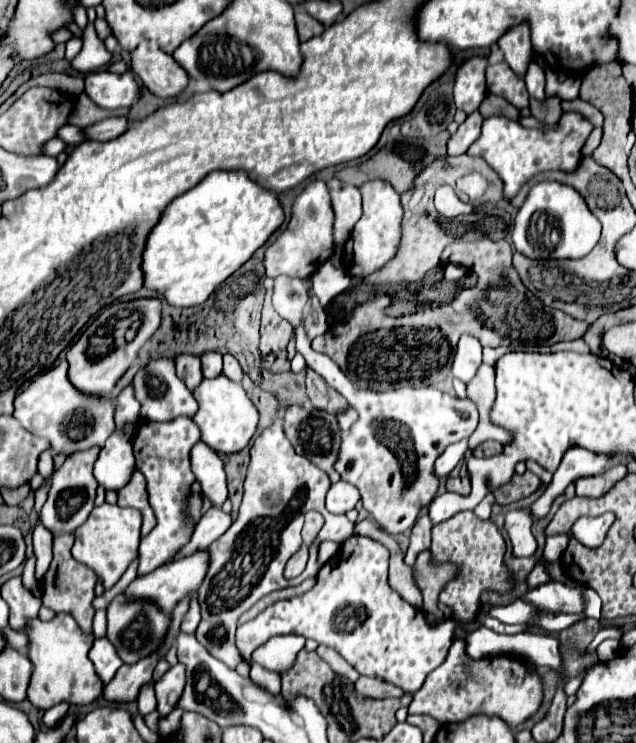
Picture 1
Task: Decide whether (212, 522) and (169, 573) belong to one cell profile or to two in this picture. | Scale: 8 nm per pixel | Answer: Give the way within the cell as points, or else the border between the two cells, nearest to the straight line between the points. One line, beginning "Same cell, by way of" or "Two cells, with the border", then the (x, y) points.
Two cells, with the border (166, 563), (170, 564), (170, 562), (174, 562), (174, 560), (186, 558), (187, 555), (194, 554), (196, 550), (209, 548)

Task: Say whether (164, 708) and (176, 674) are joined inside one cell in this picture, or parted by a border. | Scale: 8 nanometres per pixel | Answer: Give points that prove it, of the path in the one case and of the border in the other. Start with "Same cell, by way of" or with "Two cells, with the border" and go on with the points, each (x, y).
Same cell, by way of (163, 698)

